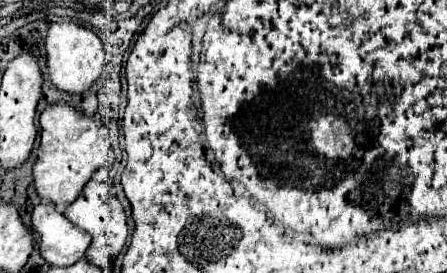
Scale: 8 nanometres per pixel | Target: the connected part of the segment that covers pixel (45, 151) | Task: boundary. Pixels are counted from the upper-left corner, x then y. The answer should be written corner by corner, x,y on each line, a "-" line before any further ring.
67,102
49,104
41,112
39,124
41,142
33,166
33,184
41,198
53,200
53,204
71,204
91,180
93,172
109,162
109,130
99,118
87,116
83,110
77,110

